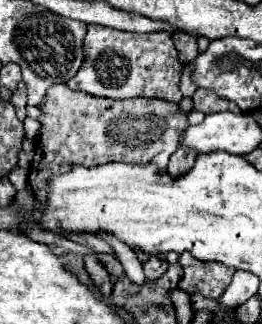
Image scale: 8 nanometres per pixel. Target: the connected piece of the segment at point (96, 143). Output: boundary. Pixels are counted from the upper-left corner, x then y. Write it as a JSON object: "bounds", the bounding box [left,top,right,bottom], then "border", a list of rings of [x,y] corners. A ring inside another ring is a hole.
{"bounds":[28,85,188,191],"border":[[[54,85],[48,91],[48,101],[40,105],[44,109],[42,135],[36,143],[36,155],[30,163],[28,185],[30,191],[44,191],[52,175],[70,171],[74,165],[94,167],[104,163],[128,163],[148,165],[156,157],[154,167],[166,169],[170,155],[178,149],[180,133],[188,127],[186,115],[178,113],[178,103],[166,99],[102,99],[88,93],[72,91],[66,85]]]}

